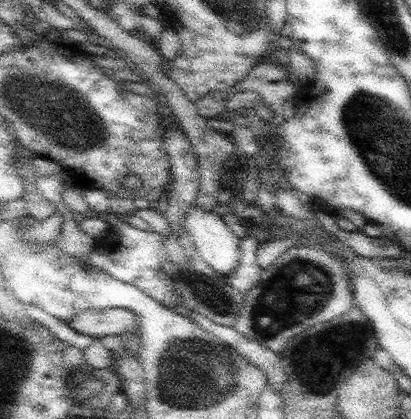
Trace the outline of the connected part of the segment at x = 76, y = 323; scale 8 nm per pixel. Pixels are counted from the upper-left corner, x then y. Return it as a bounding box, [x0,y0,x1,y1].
[66,308,140,338]

